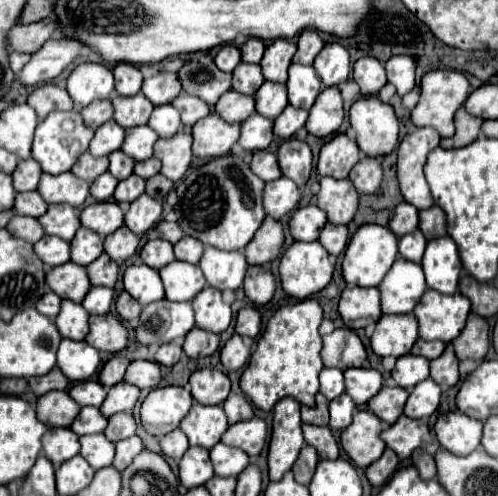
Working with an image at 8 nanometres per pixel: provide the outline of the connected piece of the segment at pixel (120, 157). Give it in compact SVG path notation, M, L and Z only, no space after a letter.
M116 150L108 158L110 158L110 168L108 170L110 170L112 176L116 176L118 180L124 180L124 178L128 178L132 174L134 160L130 156L124 156L124 152Z

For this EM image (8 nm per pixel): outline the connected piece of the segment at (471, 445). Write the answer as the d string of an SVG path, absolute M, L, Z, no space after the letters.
M450 412L438 416L434 432L442 448L452 454L466 456L468 452L474 452L480 446L482 422L468 418L462 412Z

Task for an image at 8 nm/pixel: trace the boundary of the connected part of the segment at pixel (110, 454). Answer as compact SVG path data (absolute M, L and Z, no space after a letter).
M90 434L80 438L80 456L94 468L100 470L112 464L114 458L114 444L106 440L104 434Z

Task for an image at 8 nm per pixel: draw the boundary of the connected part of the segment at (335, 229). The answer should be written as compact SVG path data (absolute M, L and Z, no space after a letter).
M326 224L320 232L318 242L328 250L330 256L338 256L348 242L348 228L346 226L336 226L336 224Z

